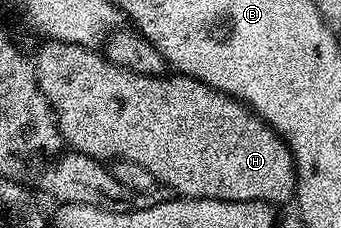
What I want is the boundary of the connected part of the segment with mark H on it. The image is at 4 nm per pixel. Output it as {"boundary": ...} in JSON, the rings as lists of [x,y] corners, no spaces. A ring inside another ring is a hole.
{"boundary":[[[49,39],[34,55],[34,67],[36,70],[36,81],[44,92],[44,97],[50,102],[52,112],[56,115],[56,124],[60,127],[60,135],[63,143],[73,152],[81,152],[92,156],[101,162],[113,160],[129,160],[136,162],[150,174],[161,185],[173,188],[175,195],[189,200],[229,200],[230,202],[254,202],[264,200],[267,204],[281,206],[293,199],[296,194],[296,164],[292,160],[292,151],[288,149],[288,143],[272,129],[265,120],[257,116],[251,108],[247,107],[240,100],[227,96],[216,88],[206,86],[189,76],[179,74],[165,74],[162,76],[140,76],[137,72],[131,72],[120,68],[117,64],[111,64],[97,49],[87,48],[71,44],[66,40]]]}

